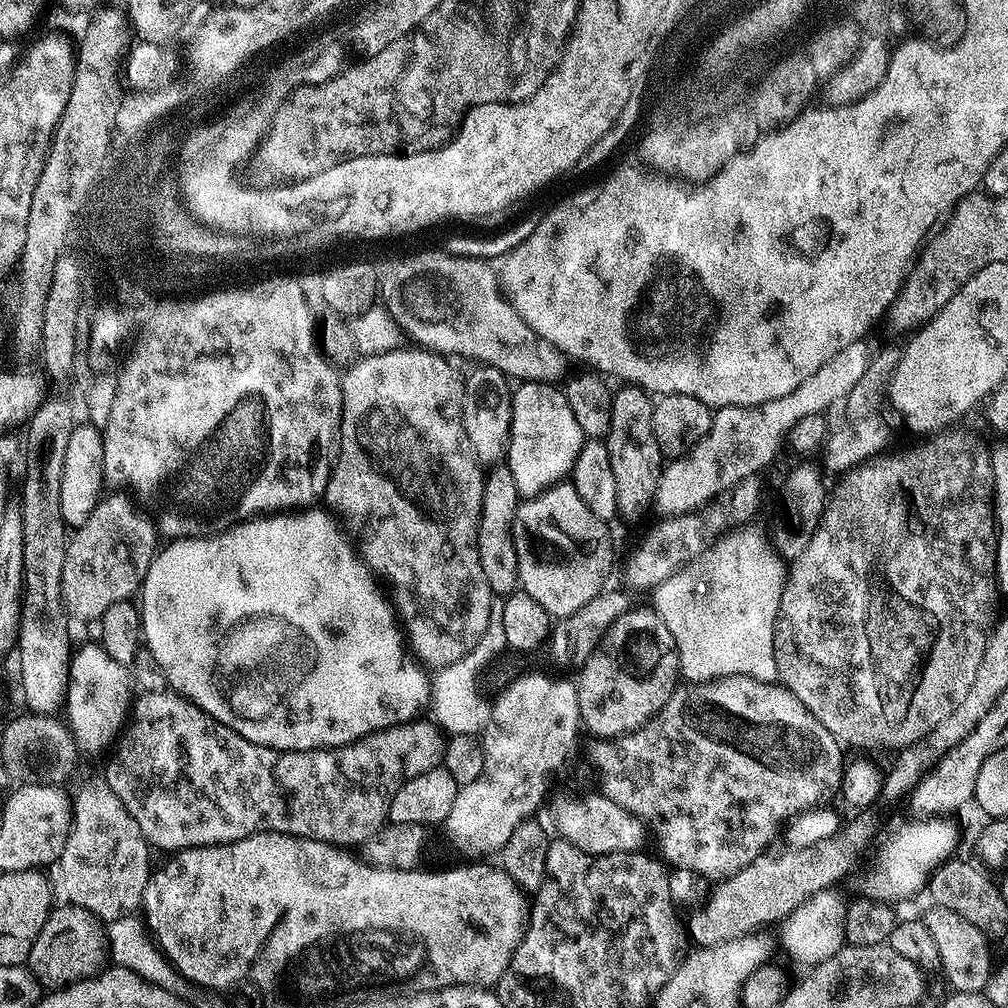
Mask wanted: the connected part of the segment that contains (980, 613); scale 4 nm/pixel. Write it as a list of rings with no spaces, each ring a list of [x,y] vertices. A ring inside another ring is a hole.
[[[956,430],[937,431],[935,434],[929,435],[932,436],[929,440],[924,440],[921,444],[914,445],[913,448],[904,448],[901,452],[889,451],[887,454],[874,456],[866,463],[843,473],[837,479],[840,481],[833,488],[831,485],[830,495],[827,497],[824,505],[824,513],[810,538],[810,542],[806,542],[806,548],[802,550],[802,554],[798,554],[796,559],[791,561],[786,568],[784,589],[782,590],[782,598],[780,599],[778,614],[776,615],[776,625],[774,626],[776,680],[783,684],[785,688],[788,688],[790,694],[794,694],[794,698],[798,698],[826,726],[826,730],[830,730],[830,734],[834,734],[834,738],[840,741],[841,745],[847,746],[849,749],[851,749],[850,747],[892,748],[891,750],[905,748],[914,742],[918,742],[926,734],[930,734],[930,730],[934,730],[934,726],[938,726],[938,722],[942,722],[942,718],[947,718],[948,715],[954,714],[954,709],[957,708],[958,702],[962,702],[962,698],[966,698],[966,693],[970,691],[970,685],[974,682],[974,674],[978,671],[978,662],[982,662],[982,654],[986,654],[988,636],[998,619],[998,611],[996,612],[996,596],[998,597],[998,585],[996,583],[996,509],[992,494],[992,487],[994,486],[992,453],[989,445],[984,445],[974,433],[952,431]]]

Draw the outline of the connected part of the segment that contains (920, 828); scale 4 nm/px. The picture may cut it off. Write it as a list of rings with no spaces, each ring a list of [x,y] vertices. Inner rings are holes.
[[[916,818],[913,824],[904,824],[884,845],[876,861],[864,876],[865,897],[885,902],[897,902],[925,891],[932,873],[953,855],[956,848],[956,828],[948,818]]]

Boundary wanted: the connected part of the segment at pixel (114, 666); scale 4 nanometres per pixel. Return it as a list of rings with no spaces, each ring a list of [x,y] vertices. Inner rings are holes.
[[[99,643],[86,644],[85,648],[75,649],[72,663],[68,665],[66,724],[72,731],[78,752],[96,756],[99,752],[107,753],[117,743],[134,703],[134,685],[125,665],[114,662]]]

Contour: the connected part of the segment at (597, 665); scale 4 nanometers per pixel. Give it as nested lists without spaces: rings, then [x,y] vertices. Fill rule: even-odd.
[[[629,607],[610,625],[604,636],[596,643],[596,649],[579,665],[580,677],[575,677],[576,693],[578,694],[578,710],[580,723],[585,729],[592,731],[596,738],[618,738],[625,732],[640,728],[647,720],[658,714],[666,702],[674,694],[681,679],[680,659],[674,638],[670,630],[666,630],[666,622],[651,607]]]

